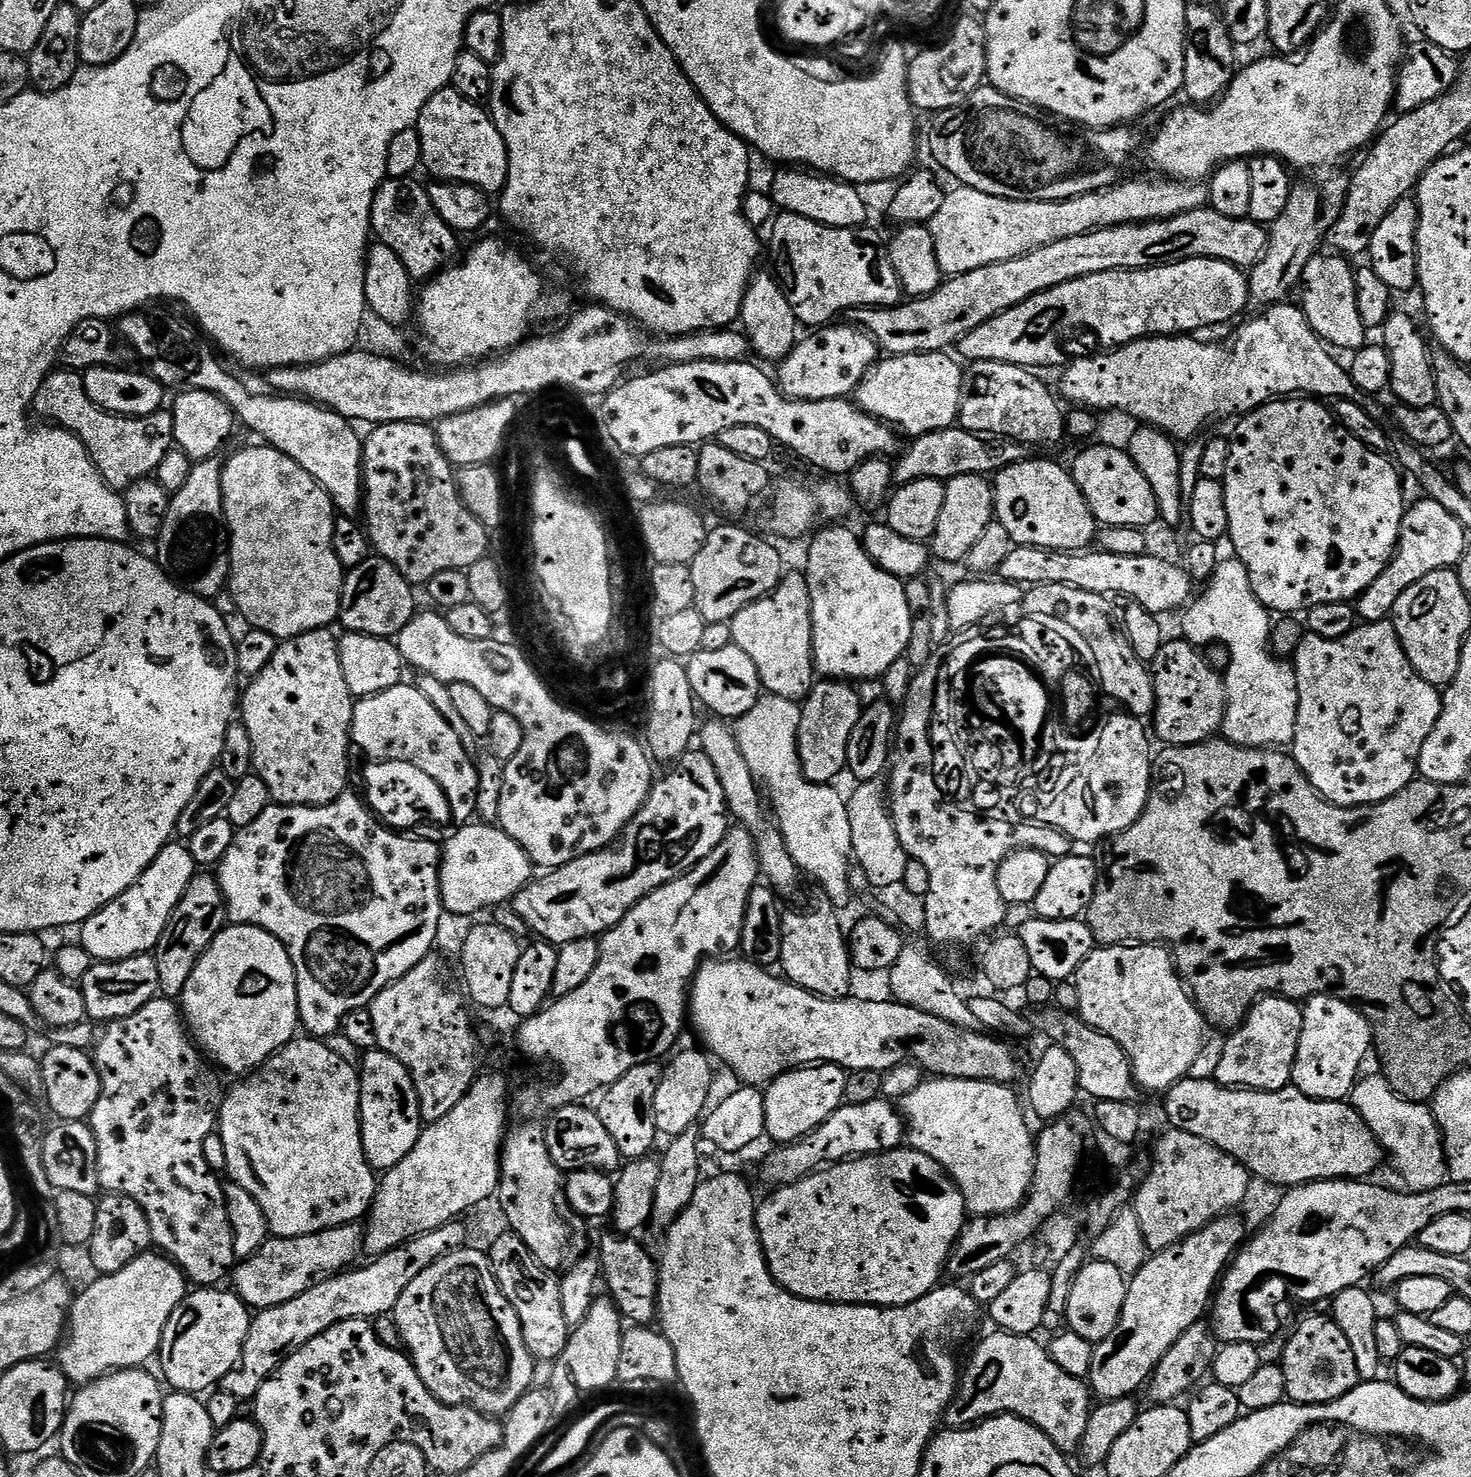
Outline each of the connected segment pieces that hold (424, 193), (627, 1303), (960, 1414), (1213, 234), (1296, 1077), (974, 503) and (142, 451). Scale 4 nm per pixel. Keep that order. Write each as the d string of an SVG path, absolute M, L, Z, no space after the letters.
M416 178L385 179L372 199L372 232L379 243L390 246L390 250L402 258L402 266L406 266L413 281L424 282L453 259L458 236L442 222L442 218L438 218L438 210L434 210L430 202L427 187L418 181Z
M620 1234L604 1236L600 1240L600 1270L603 1283L608 1283L607 1295L616 1302L625 1321L636 1326L648 1326L657 1319L660 1299L660 1270L655 1259L644 1256L644 1248L636 1238L625 1238Z
M999 1330L993 1333L977 1346L968 1369L963 1369L943 1423L949 1429L970 1428L992 1416L1020 1416L1042 1430L1061 1452L1077 1451L1084 1443L1086 1422L1094 1407L1089 1385L1079 1376L1066 1374L1036 1338Z
M1211 206L1198 210L1190 210L1186 214L1178 214L1165 220L1145 220L1134 224L1119 224L1109 228L1099 228L1086 234L1078 234L1075 238L1062 238L1062 242L1050 242L1050 246L1042 246L1038 250L1026 253L1025 256L1010 258L1006 262L994 262L990 266L978 266L978 270L970 270L961 276L945 279L938 290L929 296L918 296L905 299L892 308L854 308L850 312L851 323L861 327L874 337L885 353L893 356L913 356L923 352L944 352L948 347L959 345L962 337L970 334L970 330L978 330L982 322L991 316L1002 314L1030 298L1034 294L1042 294L1046 290L1054 290L1054 286L1062 286L1066 282L1074 282L1078 278L1086 278L1090 274L1102 274L1106 270L1138 270L1139 268L1157 268L1170 266L1178 262L1186 262L1194 258L1210 258L1233 264L1235 268L1250 270L1262 259L1268 249L1269 229L1262 224L1255 224L1252 219L1239 220L1226 218L1226 214L1218 214Z
M1321 994L1318 996L1311 997L1303 1005L1302 1011L1304 1013L1304 1021L1302 1022L1302 1034L1300 1035L1300 1041L1298 1042L1298 1054L1296 1055L1296 1061L1292 1067L1292 1079L1291 1083L1297 1088L1302 1094L1306 1094L1312 1100L1344 1100L1345 1098L1351 1097L1352 1089L1355 1088L1357 1080L1361 1079L1362 1071L1360 1067L1364 1064L1364 1059L1367 1058L1368 1052L1370 1056L1370 1049L1374 1044L1374 1029L1369 1024L1368 1019L1360 1012L1359 1008L1355 1004L1340 999L1335 994Z
M955 476L944 485L946 502L942 502L942 514L938 514L938 526L930 541L933 557L945 560L948 564L967 561L974 542L982 538L986 526L994 523L996 498L994 488L983 476Z
M71 370L49 372L36 395L34 412L44 419L41 421L73 432L86 446L105 482L117 490L149 479L158 462L174 447L171 411L161 410L149 416L117 416L115 412L105 412L86 394L83 375Z

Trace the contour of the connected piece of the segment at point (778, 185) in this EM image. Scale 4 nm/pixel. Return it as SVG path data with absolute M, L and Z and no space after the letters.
M811 170L780 171L784 172L773 178L772 188L770 187L770 195L777 209L793 212L831 228L863 228L869 223L868 204L857 185Z

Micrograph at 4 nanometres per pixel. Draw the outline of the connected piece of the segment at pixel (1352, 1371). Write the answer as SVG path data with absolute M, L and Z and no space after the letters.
M1312 1316L1304 1320L1296 1328L1292 1337L1287 1337L1284 1346L1282 1367L1286 1374L1287 1399L1294 1404L1325 1404L1342 1398L1348 1392L1353 1392L1356 1385L1361 1383L1358 1366L1354 1360L1354 1350L1350 1350L1350 1341L1346 1334L1336 1325L1336 1321L1324 1316Z

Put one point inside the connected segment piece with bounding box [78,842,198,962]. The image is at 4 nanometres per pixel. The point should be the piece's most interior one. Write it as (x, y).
(131, 925)

